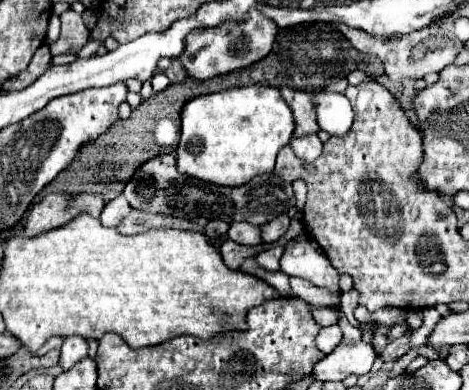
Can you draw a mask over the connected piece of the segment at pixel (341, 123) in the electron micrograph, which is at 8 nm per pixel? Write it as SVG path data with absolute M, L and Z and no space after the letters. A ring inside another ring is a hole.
M317 91L313 97L319 127L329 135L345 135L353 123L353 109L349 99L341 93L327 91Z

